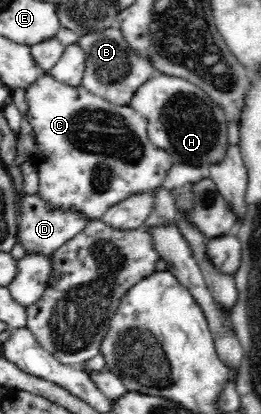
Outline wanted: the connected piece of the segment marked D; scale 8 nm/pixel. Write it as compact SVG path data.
M27 194L23 203L23 216L20 223L19 236L23 241L28 253L51 255L57 248L60 248L68 239L74 238L76 234L80 234L82 230L86 230L86 226L93 219L85 216L78 210L67 210L66 208L55 208L51 206L42 195Z

